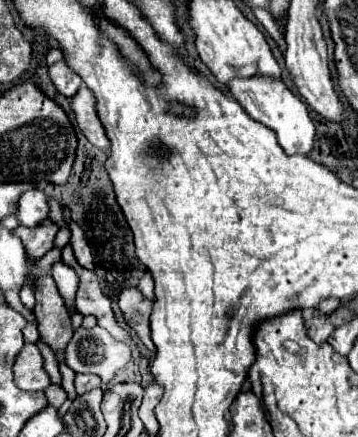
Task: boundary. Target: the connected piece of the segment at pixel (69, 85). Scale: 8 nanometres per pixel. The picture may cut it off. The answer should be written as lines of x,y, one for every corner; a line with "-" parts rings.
58,61
58,63
50,65
50,79
56,85
56,89
66,97
76,95
76,91
82,87
80,75
76,71
72,71
66,65
66,61

